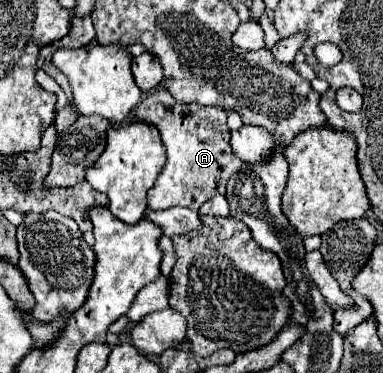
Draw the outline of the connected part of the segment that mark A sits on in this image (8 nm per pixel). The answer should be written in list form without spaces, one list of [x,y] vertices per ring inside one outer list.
[[[156,89],[138,103],[134,117],[140,123],[154,125],[160,131],[162,143],[168,151],[168,161],[160,171],[154,187],[148,191],[150,209],[158,211],[182,205],[198,211],[204,201],[226,191],[228,179],[242,165],[242,161],[232,153],[226,111],[220,107],[176,103],[176,99],[166,89]]]

